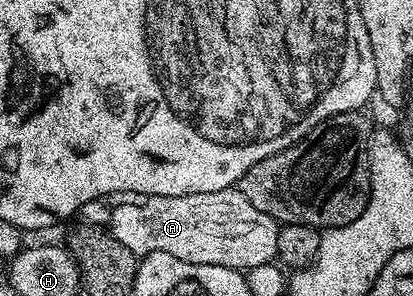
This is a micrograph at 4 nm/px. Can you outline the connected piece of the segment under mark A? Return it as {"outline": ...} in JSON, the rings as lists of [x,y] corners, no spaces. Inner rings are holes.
{"outline":[[[237,188],[221,192],[193,192],[185,196],[149,197],[144,205],[121,204],[114,207],[109,219],[111,235],[121,240],[121,244],[125,244],[125,248],[136,256],[169,252],[169,256],[177,256],[177,260],[185,260],[189,264],[213,264],[240,272],[276,261],[279,228],[280,223],[253,208],[253,204],[249,204],[249,200],[245,200]]]}

